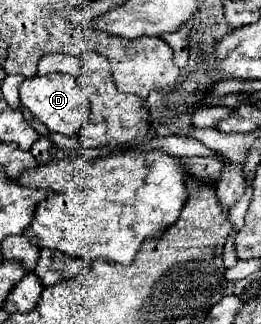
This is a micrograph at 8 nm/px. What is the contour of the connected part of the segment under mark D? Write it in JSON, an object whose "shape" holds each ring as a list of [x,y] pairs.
{"shape":[[[46,74],[24,80],[20,86],[20,102],[26,106],[50,132],[58,132],[64,136],[76,136],[82,124],[90,116],[90,102],[84,96],[78,82],[68,74]]]}

